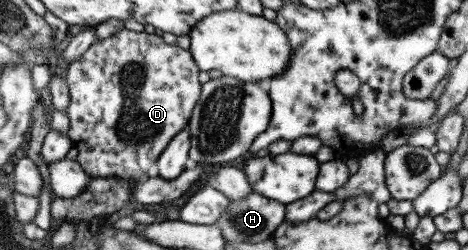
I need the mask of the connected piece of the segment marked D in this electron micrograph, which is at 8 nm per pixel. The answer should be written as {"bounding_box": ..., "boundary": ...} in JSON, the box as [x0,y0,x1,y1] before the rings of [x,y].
{"bounding_box":[64,28,201,182],"boundary":[[[125,28],[110,35],[110,37],[106,37],[106,39],[96,40],[76,61],[68,63],[66,66],[66,75],[64,75],[70,97],[70,104],[65,109],[65,114],[69,119],[69,125],[66,127],[68,131],[66,135],[70,138],[74,149],[77,151],[75,160],[79,163],[82,171],[90,179],[118,177],[118,179],[136,182],[151,176],[154,170],[154,163],[160,153],[162,153],[164,147],[168,145],[168,141],[180,133],[180,131],[187,128],[190,113],[195,107],[201,89],[200,81],[198,81],[198,72],[198,67],[196,67],[188,50],[180,49],[176,44],[168,45],[168,43],[164,43],[161,37],[158,37],[154,33],[148,34],[144,31],[136,32],[126,30]]]}

